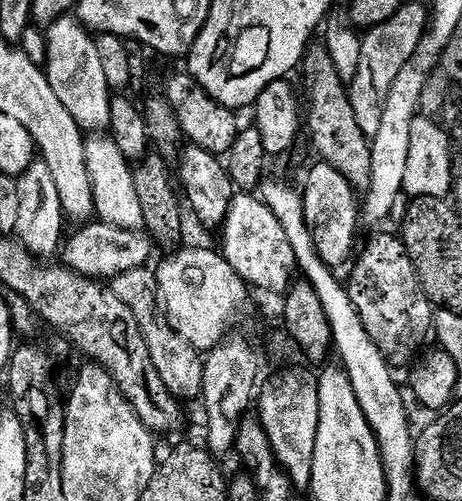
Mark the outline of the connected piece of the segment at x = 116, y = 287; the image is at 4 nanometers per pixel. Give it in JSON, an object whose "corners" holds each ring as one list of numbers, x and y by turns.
{"corners":[[141,268,122,272,118,277,111,279,110,288,114,296,118,296,118,300,122,300,122,304,126,304,126,308,130,308,130,312,138,320,138,328,146,340,146,348,150,348,150,360,154,360,154,368,158,368,158,376,162,376,162,384,166,384,173,398,177,400,199,399,204,389,204,358,201,351,193,348,186,340,182,340,180,335,158,313,153,302,156,294,155,269]]}

